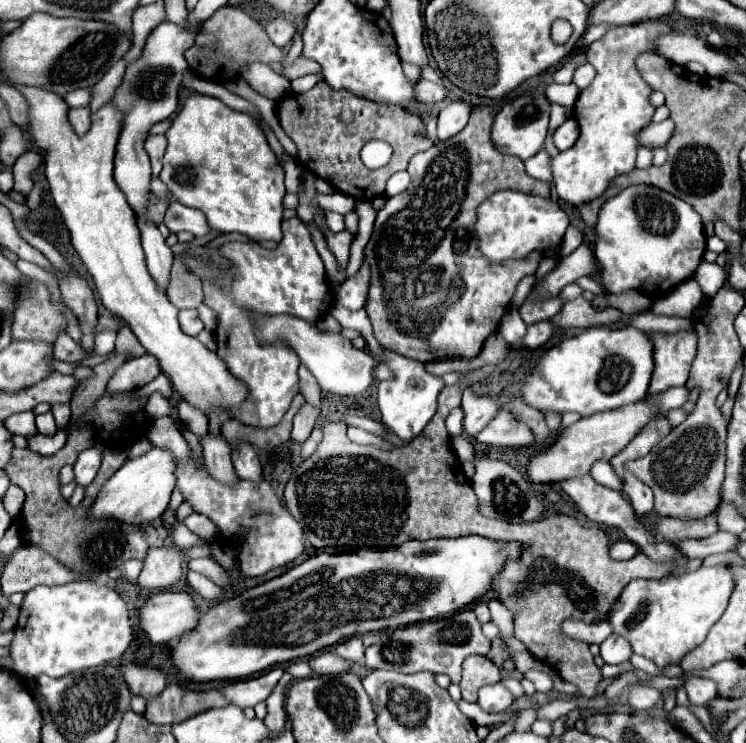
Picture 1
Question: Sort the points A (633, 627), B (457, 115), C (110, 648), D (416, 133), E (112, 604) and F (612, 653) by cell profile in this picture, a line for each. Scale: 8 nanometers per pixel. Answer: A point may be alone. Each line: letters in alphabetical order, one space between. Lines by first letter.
A
B
C E
D
F

